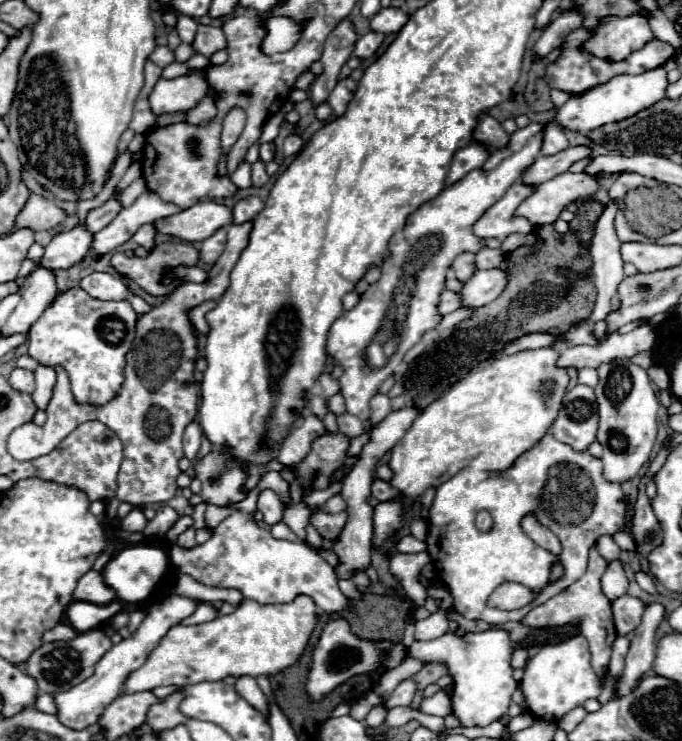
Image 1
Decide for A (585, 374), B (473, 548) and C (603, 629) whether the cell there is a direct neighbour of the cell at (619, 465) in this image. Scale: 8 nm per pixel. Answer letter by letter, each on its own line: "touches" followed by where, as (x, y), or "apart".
A: touches (598, 377)
B: touches (604, 475)
C: apart

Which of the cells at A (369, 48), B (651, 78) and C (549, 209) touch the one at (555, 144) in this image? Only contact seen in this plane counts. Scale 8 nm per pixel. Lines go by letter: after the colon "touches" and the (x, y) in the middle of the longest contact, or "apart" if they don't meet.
A: apart
B: touches (557, 124)
C: apart

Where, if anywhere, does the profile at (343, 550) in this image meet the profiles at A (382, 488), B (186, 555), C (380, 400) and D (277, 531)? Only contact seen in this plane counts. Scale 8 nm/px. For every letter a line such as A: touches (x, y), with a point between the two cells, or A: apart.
A: touches (370, 487)
B: touches (334, 573)
C: touches (380, 421)
D: apart

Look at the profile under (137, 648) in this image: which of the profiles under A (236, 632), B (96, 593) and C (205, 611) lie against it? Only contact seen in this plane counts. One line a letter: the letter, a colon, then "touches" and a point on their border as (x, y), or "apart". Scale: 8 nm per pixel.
A: touches (148, 655)
B: apart
C: touches (190, 614)

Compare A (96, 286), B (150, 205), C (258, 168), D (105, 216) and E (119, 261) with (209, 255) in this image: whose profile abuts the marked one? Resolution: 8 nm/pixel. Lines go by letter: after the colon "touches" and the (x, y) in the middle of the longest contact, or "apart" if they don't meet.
A: apart
B: apart
C: apart
D: apart
E: touches (198, 252)

